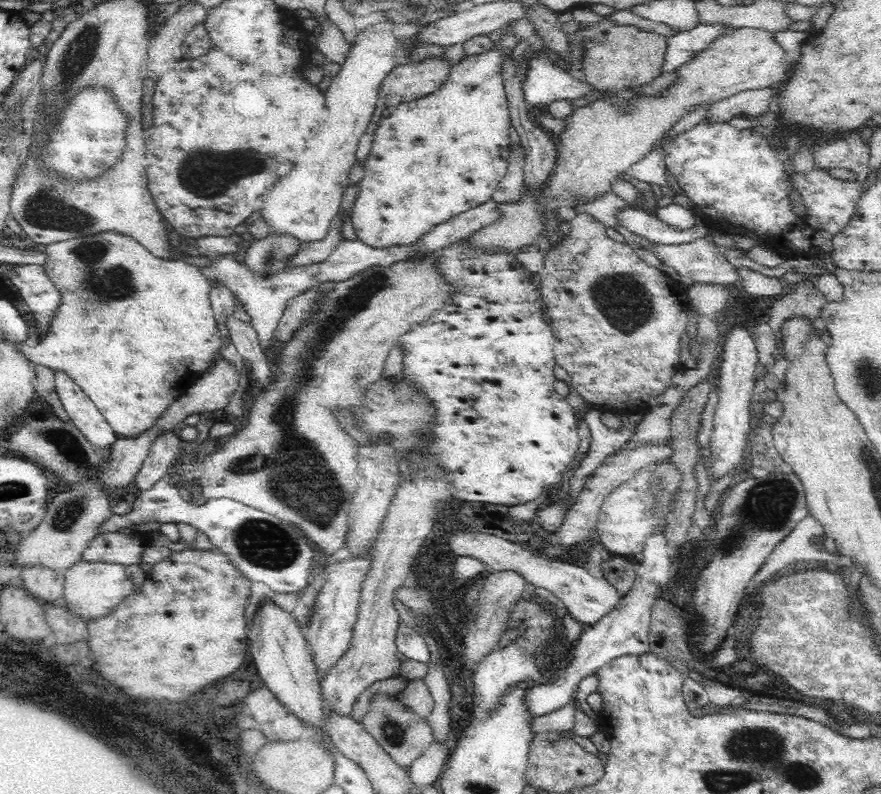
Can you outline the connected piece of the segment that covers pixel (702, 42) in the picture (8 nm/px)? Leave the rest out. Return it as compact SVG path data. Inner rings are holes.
M700 22L694 28L674 29L667 36L664 72L675 72L694 62L702 52L710 48L719 36L732 27L726 22Z

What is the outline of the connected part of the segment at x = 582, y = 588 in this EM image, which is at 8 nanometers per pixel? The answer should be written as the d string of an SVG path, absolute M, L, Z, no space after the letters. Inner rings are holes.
M450 534L452 538L452 550L458 556L470 556L479 560L487 569L487 573L512 572L516 573L526 584L534 588L544 588L558 597L558 600L566 607L580 623L591 625L602 615L605 615L615 606L617 600L622 598L602 578L593 577L584 567L578 567L564 562L552 561L545 555L534 555L526 546L506 542L496 536L487 534Z

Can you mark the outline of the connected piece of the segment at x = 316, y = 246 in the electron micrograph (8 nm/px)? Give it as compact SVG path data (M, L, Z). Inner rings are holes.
M338 213L329 222L326 236L319 241L310 241L296 258L292 258L292 264L303 265L310 263L319 263L323 261L330 252L336 248L335 246L342 241L340 235L340 216Z

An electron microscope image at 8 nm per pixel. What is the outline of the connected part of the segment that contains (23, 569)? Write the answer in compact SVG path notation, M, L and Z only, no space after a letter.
M18 564L14 566L20 570L20 578L30 591L36 593L43 603L56 602L63 597L65 583L64 571L52 569L43 564Z

